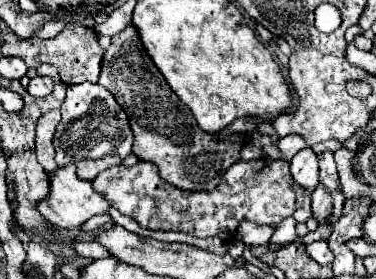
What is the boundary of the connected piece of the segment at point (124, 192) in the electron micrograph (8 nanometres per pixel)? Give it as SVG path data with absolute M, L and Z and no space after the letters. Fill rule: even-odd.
M257 158L257 160L239 160L235 166L227 170L227 176L221 180L221 184L211 190L211 192L189 192L189 190L179 190L171 186L169 182L163 182L159 176L159 170L155 164L149 162L137 162L135 166L113 166L105 172L101 172L93 180L93 188L121 214L131 216L139 226L149 228L149 230L173 230L173 232L185 232L193 234L197 238L209 238L217 236L225 242L235 240L235 232L241 220L251 220L255 224L267 224L267 226L277 226L283 218L293 216L295 212L295 192L291 188L293 178L289 174L289 164L285 160L271 160L271 158Z

